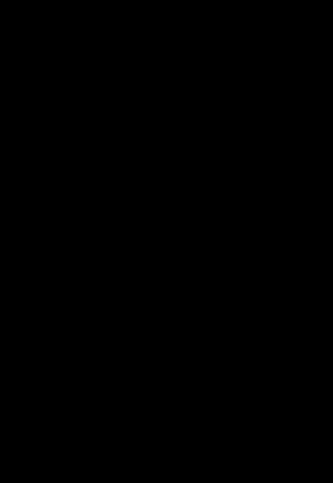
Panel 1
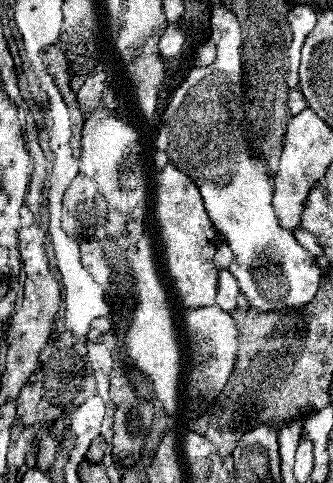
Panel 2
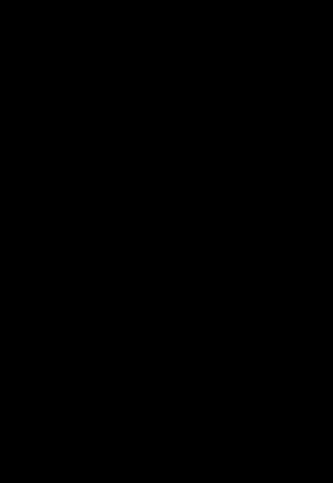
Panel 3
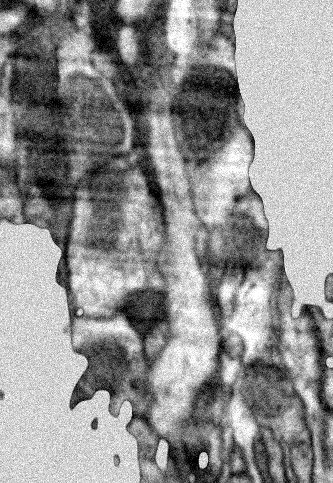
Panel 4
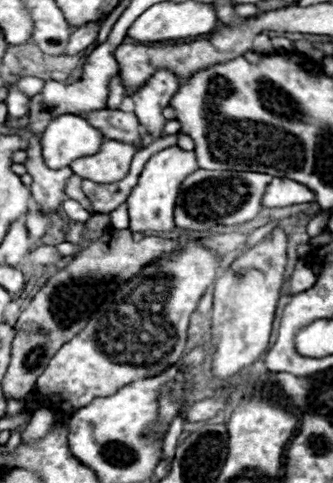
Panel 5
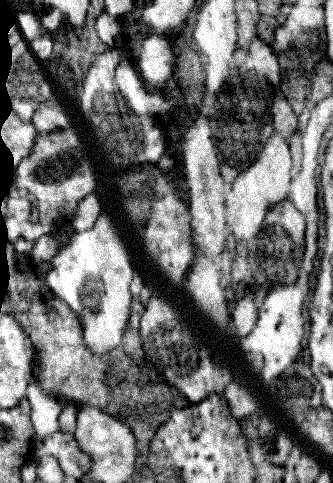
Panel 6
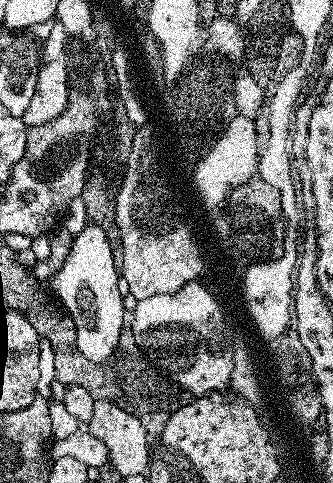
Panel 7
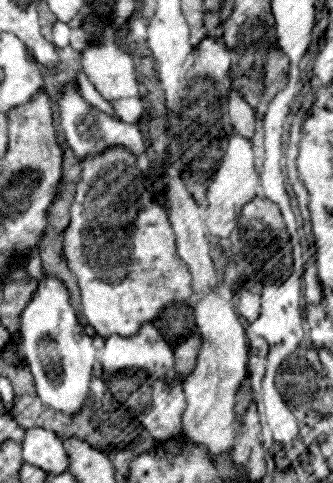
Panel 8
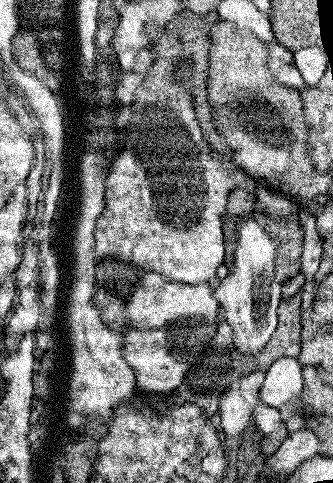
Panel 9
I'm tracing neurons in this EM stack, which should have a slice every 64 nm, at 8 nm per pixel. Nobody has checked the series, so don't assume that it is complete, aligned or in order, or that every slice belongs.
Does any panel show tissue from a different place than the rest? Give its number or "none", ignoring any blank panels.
5

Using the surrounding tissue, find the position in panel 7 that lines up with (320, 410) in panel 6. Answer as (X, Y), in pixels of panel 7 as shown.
(305, 378)

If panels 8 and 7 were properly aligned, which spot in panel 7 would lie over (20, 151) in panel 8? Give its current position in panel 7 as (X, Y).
(77, 104)

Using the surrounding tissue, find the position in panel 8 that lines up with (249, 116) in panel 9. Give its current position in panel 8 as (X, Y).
(30, 184)

